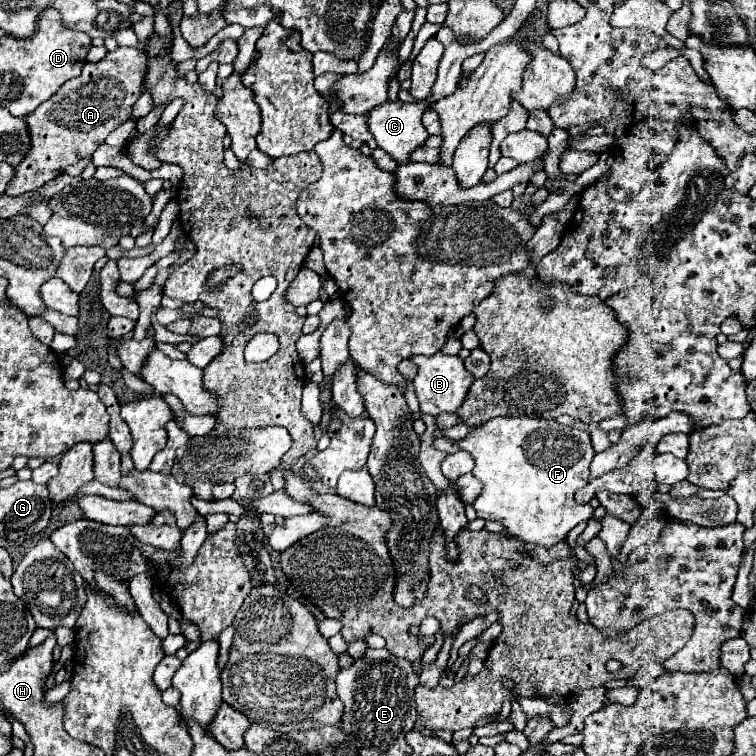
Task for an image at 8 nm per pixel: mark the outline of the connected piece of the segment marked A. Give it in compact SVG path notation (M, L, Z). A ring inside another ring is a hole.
M117 47L115 51L109 51L99 63L85 63L81 75L77 79L71 79L53 95L53 99L47 99L33 111L33 115L25 117L25 123L29 127L29 137L31 137L31 151L25 155L25 159L13 167L13 179L7 183L5 193L7 195L23 195L27 191L35 191L47 181L53 181L59 177L59 173L77 163L83 157L91 157L95 149L105 141L105 137L115 131L121 123L125 123L131 115L133 103L141 95L141 83L147 71L147 55L137 49L137 47Z

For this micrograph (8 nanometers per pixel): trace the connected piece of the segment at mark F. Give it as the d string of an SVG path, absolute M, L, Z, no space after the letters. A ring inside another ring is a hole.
M499 417L477 425L467 437L455 441L455 445L475 459L472 474L483 483L483 491L474 502L477 516L505 525L513 537L541 547L553 547L563 541L575 525L591 517L593 509L589 505L577 505L573 501L575 491L587 485L589 463L595 455L587 431L559 425L557 421L541 417Z

